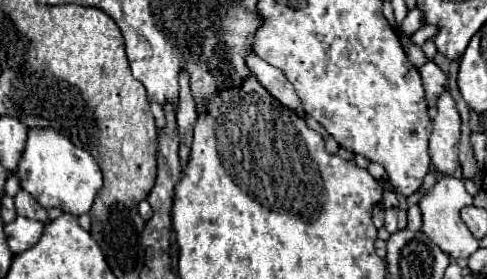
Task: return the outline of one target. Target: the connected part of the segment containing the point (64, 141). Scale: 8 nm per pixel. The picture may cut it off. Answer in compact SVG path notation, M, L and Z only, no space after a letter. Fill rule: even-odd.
M29 131L27 147L23 151L17 175L21 187L29 191L45 209L59 207L71 215L89 213L103 183L97 161L85 149L75 147L65 135L57 131Z

